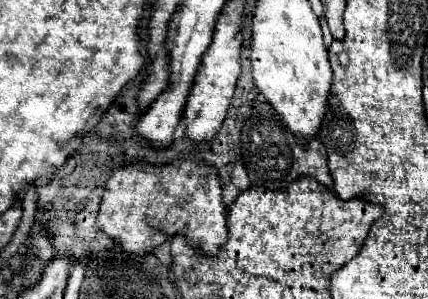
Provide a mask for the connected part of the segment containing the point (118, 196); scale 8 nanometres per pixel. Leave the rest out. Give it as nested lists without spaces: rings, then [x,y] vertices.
[[[177,160],[171,166],[165,168],[153,168],[143,164],[133,166],[121,166],[111,172],[111,178],[107,182],[107,190],[103,194],[101,210],[97,216],[97,228],[113,238],[119,240],[121,248],[135,256],[147,256],[157,246],[167,242],[171,236],[185,236],[189,244],[197,250],[201,250],[203,256],[217,256],[219,248],[227,242],[227,212],[221,204],[221,184],[213,168],[199,164],[195,160]]]

